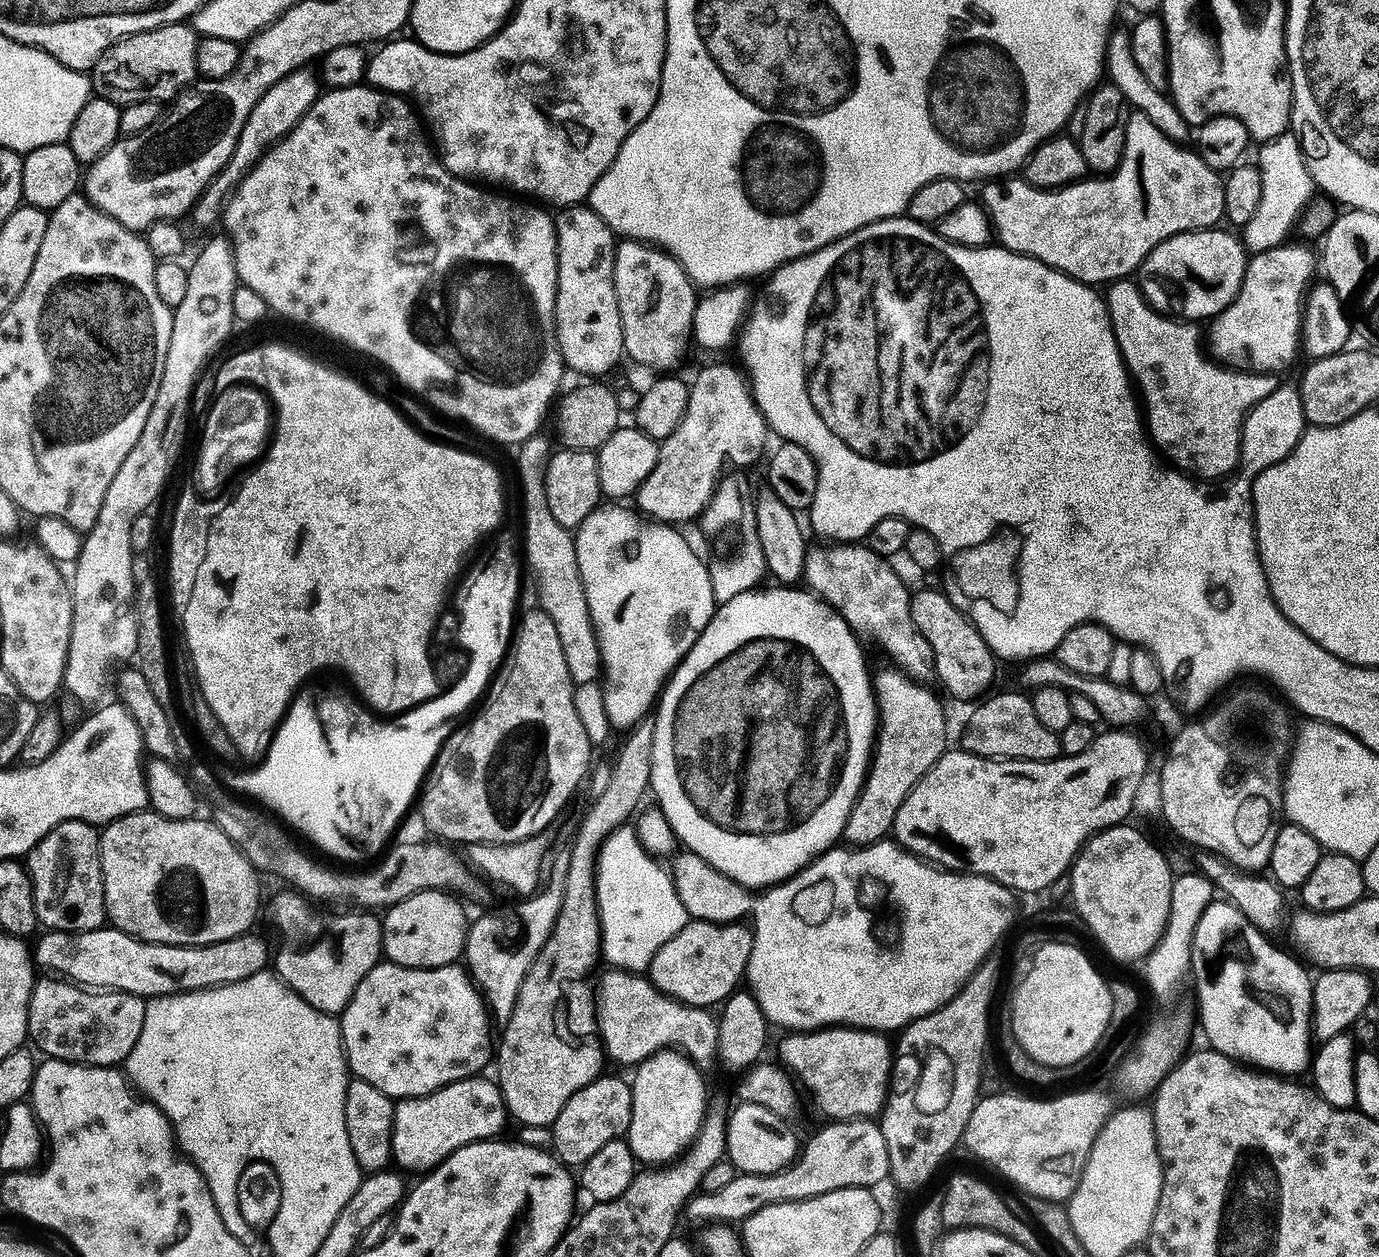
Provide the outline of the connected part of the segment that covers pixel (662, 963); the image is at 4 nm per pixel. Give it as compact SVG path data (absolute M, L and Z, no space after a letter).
M693 921L683 931L670 939L668 944L663 944L656 951L652 959L650 979L661 992L664 992L673 1000L684 1001L685 1007L713 1009L723 1005L724 1001L731 998L741 987L748 971L748 963L751 960L753 943L753 929L744 924L715 924L712 922Z

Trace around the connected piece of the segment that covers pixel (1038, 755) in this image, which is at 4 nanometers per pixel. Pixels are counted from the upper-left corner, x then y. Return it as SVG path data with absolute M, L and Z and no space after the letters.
M1004 692L993 700L985 699L972 716L964 732L963 751L983 760L1025 760L1026 762L1050 762L1061 759L1060 738L1039 721L1036 705L1031 699L1016 692Z

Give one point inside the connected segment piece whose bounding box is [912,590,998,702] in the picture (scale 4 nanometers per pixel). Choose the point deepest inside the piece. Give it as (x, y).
(964, 664)

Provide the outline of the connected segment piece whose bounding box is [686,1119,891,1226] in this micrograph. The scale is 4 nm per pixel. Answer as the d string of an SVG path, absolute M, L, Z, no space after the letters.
M875 1119L843 1120L832 1122L809 1144L803 1145L799 1156L788 1168L773 1176L737 1175L722 1190L697 1194L688 1202L686 1215L699 1226L709 1224L743 1225L758 1210L771 1204L813 1200L838 1190L865 1188L876 1190L883 1180L889 1179L891 1170L890 1150L881 1125Z

